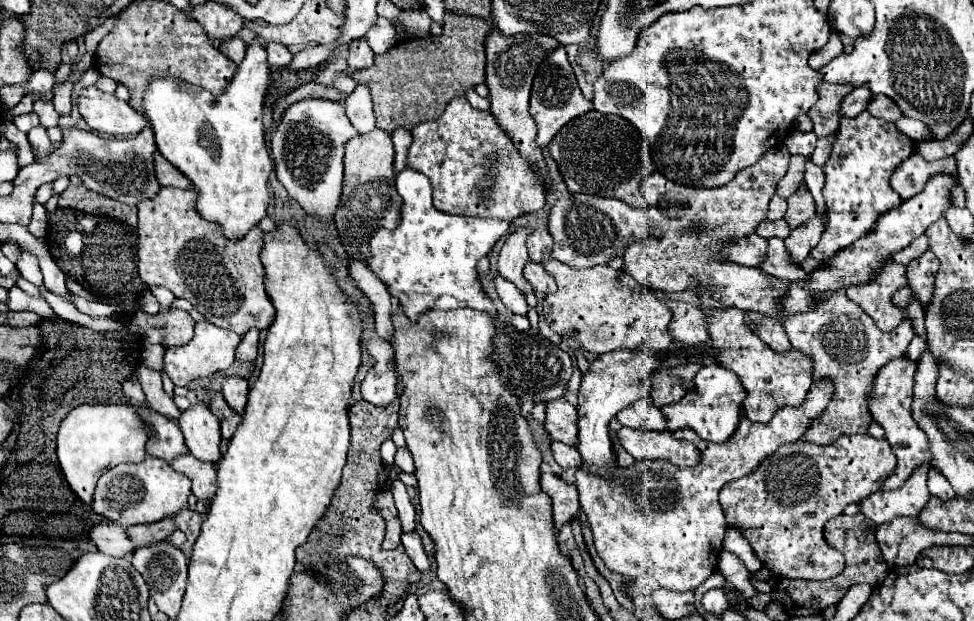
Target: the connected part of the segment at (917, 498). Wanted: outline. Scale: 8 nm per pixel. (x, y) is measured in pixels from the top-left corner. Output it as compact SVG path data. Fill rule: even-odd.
M919 465L915 473L895 491L879 491L859 503L861 513L867 515L875 525L891 521L897 515L919 515L927 499L931 497L927 489L929 465Z

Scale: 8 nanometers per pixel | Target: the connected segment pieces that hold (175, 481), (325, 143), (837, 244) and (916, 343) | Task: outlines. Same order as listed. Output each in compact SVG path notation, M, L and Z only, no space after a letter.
M147 455L141 463L123 463L103 473L93 495L93 509L117 525L155 523L163 517L177 515L183 503L187 503L189 493L191 479L187 475L175 471L167 461Z
M303 99L293 103L281 117L271 137L271 153L277 179L307 213L325 223L333 223L333 213L339 205L343 183L343 145L357 131L349 123L343 103L329 99Z
M863 111L855 118L841 120L835 145L829 161L825 163L825 187L823 197L827 203L827 229L819 241L819 245L811 251L811 255L819 262L851 245L851 241L863 237L863 233L871 233L871 225L885 211L901 205L901 197L891 189L889 179L891 173L915 151L915 141L907 135L899 133L893 123L871 117L871 113Z
M915 337L915 339L911 341L911 345L907 347L907 353L905 353L905 355L907 355L909 359L915 361L915 359L925 351L925 349L927 349L927 343L925 343L921 337Z

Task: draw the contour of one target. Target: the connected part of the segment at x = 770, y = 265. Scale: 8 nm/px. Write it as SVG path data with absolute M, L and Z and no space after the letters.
M777 237L769 239L769 253L761 263L761 269L783 281L807 281L807 273L801 269L801 265L795 265L795 261L791 261L785 243Z

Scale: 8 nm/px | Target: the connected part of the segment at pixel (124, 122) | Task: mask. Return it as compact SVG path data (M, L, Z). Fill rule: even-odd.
M95 85L79 91L77 107L93 131L109 137L137 135L147 127L147 119L129 103L99 91Z

